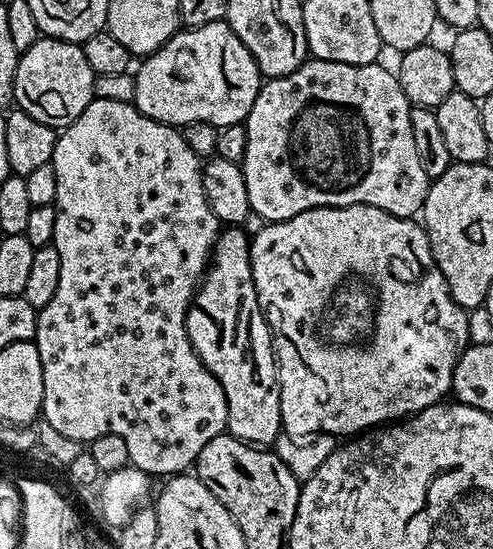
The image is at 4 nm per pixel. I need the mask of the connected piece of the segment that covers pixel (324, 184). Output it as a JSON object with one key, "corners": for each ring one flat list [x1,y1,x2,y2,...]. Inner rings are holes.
{"corners":[[314,57,306,62,299,72,287,76,282,82,274,82,266,85,257,95,257,101,253,103,251,113,248,115,250,132,250,148,247,152,247,160,244,162,251,200,259,215,266,214,266,219,286,218,303,208,307,208,316,202,342,202,343,204,375,204,387,212,397,214,401,218,413,218,420,215,425,201,429,195,430,180,427,172,419,164,419,155,415,152,415,136,411,132,411,116,414,109,403,96,403,88,399,88,397,75,392,69,380,66,380,61,364,62,363,64,351,64,340,62,330,58]]}

